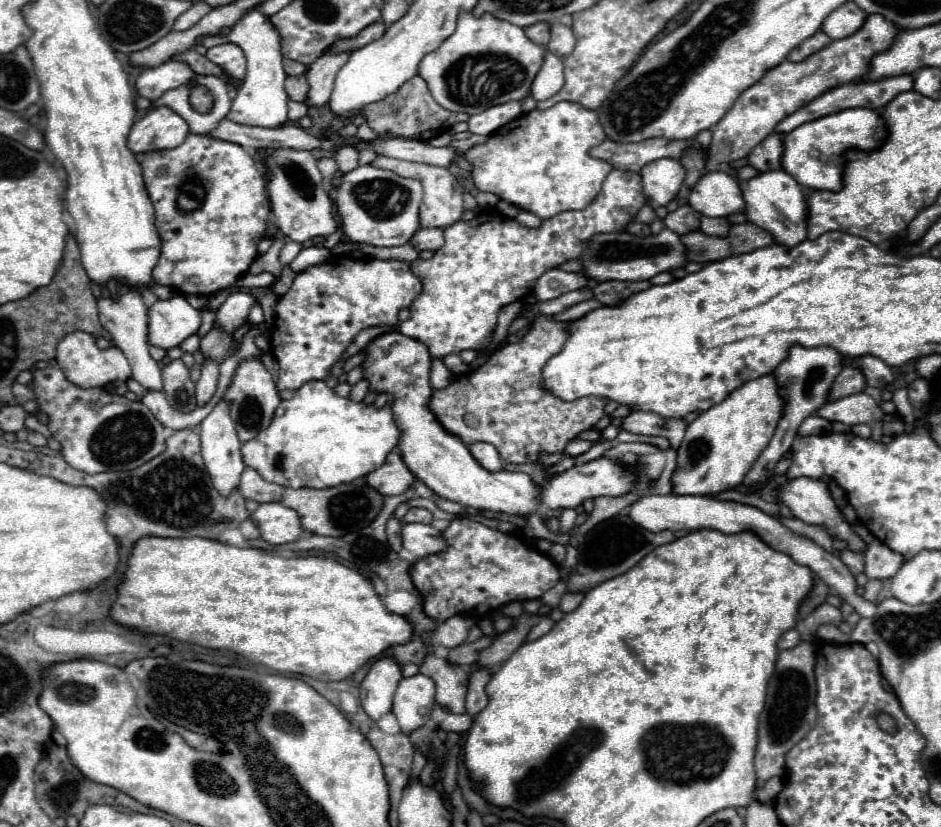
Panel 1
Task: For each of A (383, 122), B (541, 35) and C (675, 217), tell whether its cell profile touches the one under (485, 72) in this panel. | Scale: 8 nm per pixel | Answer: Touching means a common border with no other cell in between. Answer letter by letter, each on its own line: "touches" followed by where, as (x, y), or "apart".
A: touches (436, 101)
B: touches (530, 40)
C: apart

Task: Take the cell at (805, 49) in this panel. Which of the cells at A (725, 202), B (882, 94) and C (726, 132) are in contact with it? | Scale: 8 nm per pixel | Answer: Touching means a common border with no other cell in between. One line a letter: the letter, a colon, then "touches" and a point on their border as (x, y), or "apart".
A: apart
B: apart
C: touches (811, 55)

